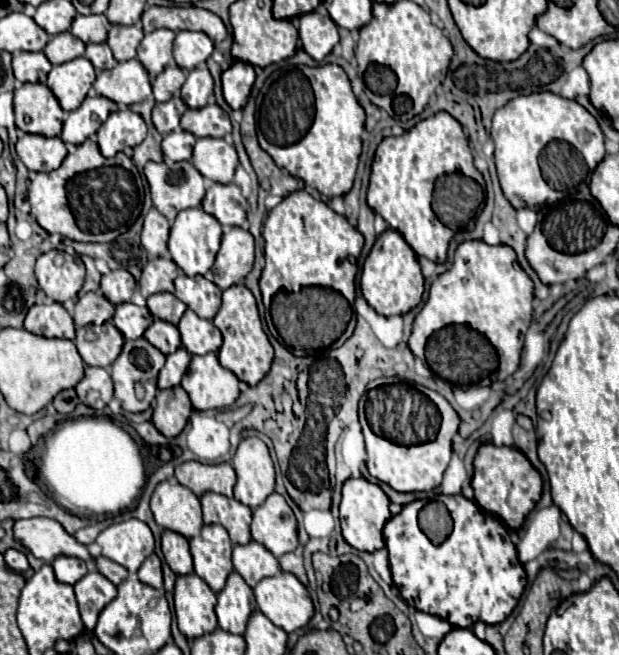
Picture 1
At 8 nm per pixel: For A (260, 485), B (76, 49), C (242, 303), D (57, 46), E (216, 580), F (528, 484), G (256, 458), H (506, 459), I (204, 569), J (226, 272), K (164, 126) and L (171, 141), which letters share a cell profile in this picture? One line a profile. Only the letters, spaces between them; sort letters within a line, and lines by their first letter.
A G
B D
C
E I
F H
J
K
L

